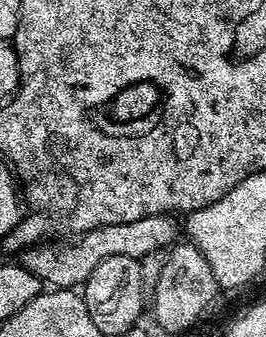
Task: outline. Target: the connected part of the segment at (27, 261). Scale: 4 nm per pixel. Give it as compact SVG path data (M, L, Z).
M170 214L136 218L136 222L109 224L103 228L86 232L82 236L75 236L69 242L43 242L33 250L23 251L20 263L33 276L38 276L43 285L49 286L51 289L74 290L85 285L92 270L96 270L96 266L100 266L100 262L104 258L123 256L140 261L148 254L169 249L180 236L179 221L177 224L174 220L177 219Z

